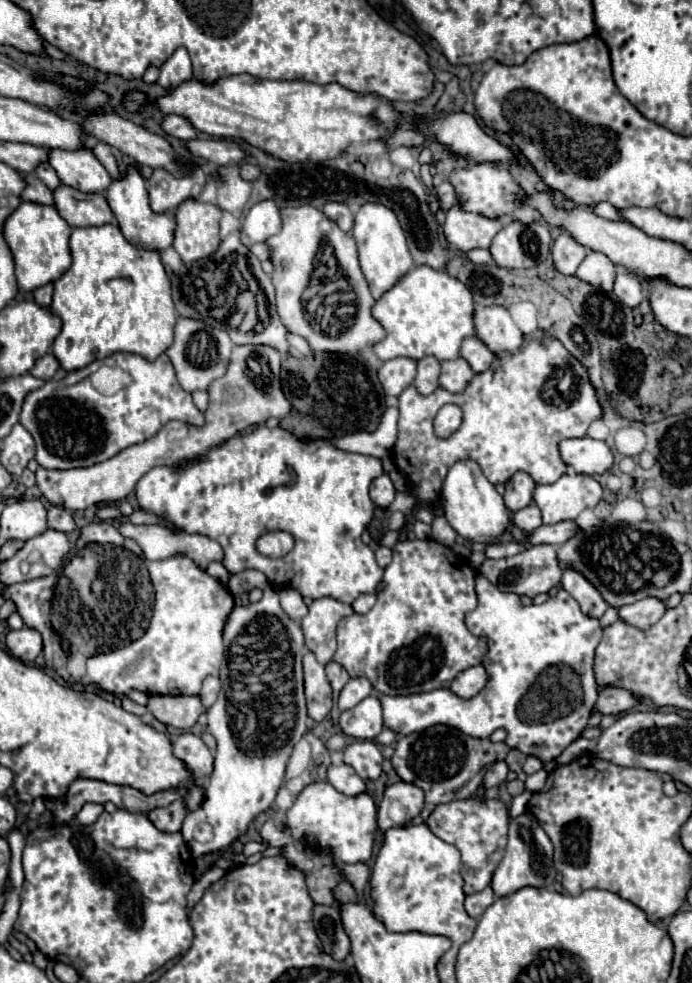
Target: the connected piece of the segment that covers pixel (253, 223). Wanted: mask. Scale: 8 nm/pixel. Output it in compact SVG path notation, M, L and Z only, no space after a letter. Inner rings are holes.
M263 201L247 213L241 229L241 241L245 245L263 243L267 237L279 233L281 229L281 215L279 207L271 205L271 201Z

